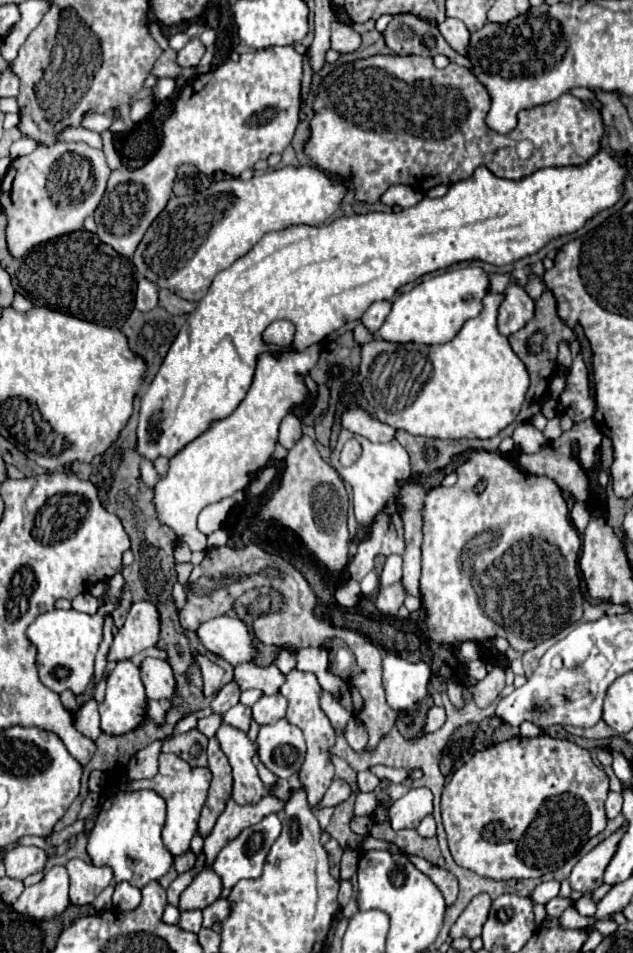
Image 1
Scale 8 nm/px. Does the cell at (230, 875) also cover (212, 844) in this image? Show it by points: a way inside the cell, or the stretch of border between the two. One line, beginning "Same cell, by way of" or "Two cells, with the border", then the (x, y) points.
Two cells, with the border (211, 868), (216, 857), (218, 857), (218, 853), (230, 841), (236, 839), (244, 829), (259, 823), (269, 814), (280, 814)

